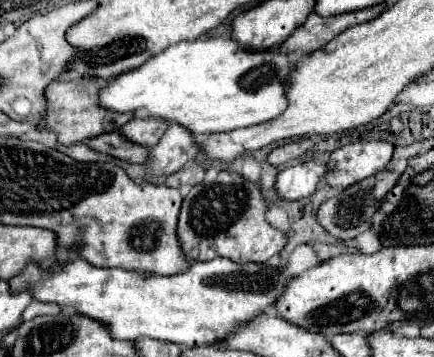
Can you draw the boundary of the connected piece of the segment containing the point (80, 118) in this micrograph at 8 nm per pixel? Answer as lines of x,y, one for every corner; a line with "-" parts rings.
73,77
67,81
53,81
47,85
47,115
37,123
39,131
55,133
57,141
61,145
73,145
85,139
93,139
101,133
117,131
121,125
133,119
131,113
115,113
115,111
105,111
99,107
99,87
97,79
91,77

